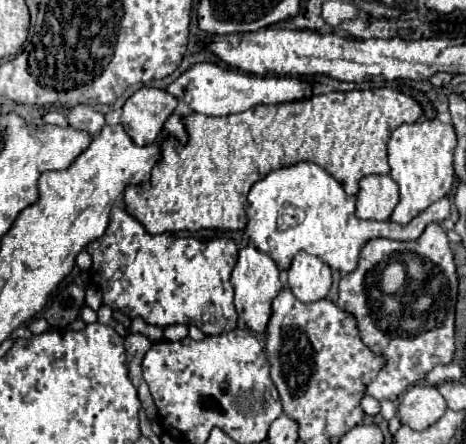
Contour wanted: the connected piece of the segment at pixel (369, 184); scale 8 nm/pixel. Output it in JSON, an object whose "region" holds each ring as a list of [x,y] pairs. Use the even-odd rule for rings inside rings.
{"region":[[[365,176],[359,182],[357,218],[389,220],[399,202],[399,186],[391,176]]]}

